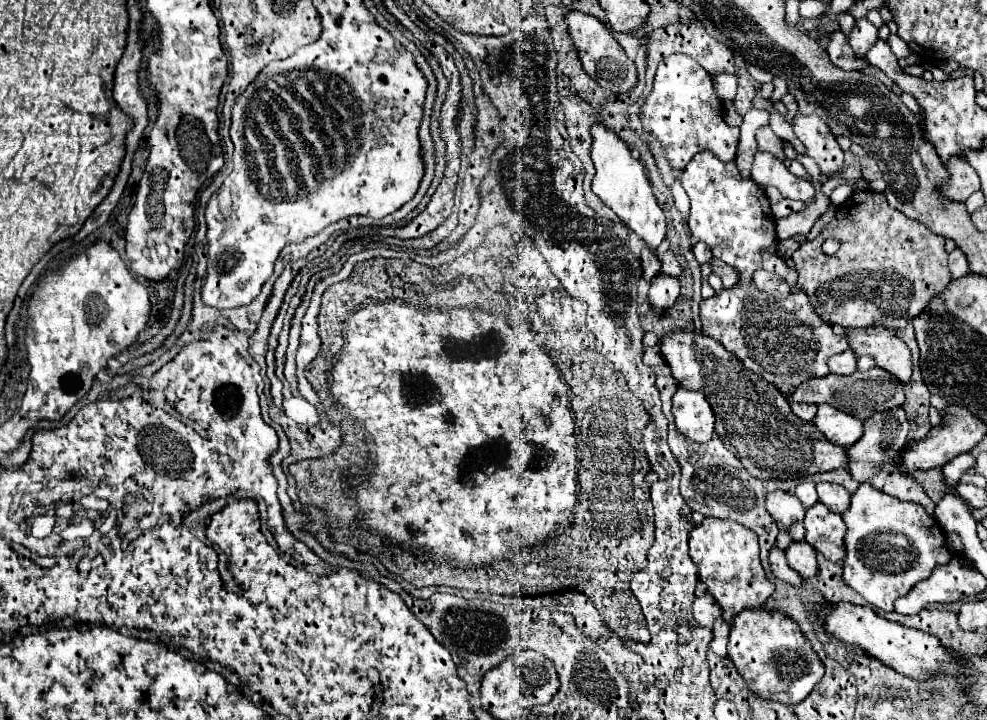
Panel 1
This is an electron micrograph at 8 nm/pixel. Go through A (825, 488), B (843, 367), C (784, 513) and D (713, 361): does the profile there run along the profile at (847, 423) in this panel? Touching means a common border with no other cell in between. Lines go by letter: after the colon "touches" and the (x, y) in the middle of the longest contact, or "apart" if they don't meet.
A: apart
B: apart
C: apart
D: touches (827, 438)

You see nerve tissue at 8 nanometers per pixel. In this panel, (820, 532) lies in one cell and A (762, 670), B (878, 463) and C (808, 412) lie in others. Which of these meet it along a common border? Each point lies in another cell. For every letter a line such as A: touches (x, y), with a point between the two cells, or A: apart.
A: apart
B: apart
C: apart

